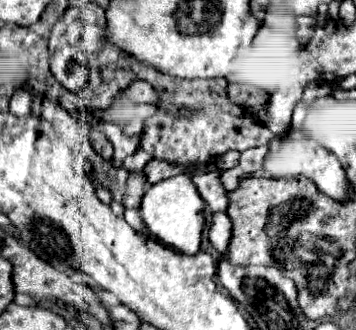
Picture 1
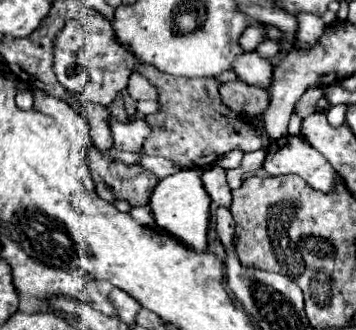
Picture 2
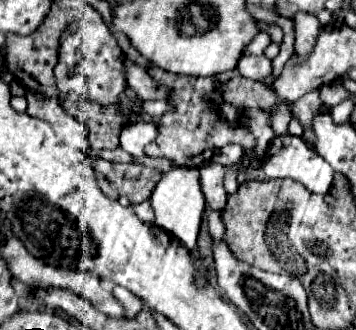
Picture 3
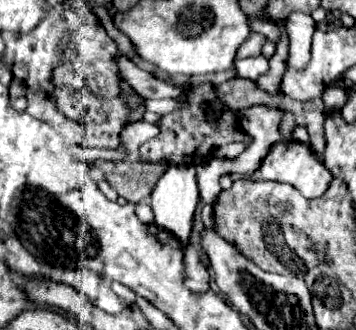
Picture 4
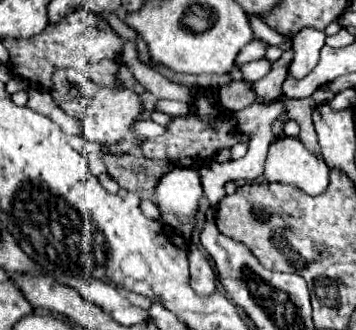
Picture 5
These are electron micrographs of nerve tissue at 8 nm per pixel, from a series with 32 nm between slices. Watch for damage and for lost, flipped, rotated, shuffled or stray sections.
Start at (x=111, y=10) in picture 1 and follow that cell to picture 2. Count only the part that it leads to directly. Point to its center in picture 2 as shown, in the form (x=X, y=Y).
(x=185, y=31)

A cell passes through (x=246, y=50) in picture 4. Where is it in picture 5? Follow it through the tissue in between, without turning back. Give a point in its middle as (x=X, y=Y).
(x=256, y=50)

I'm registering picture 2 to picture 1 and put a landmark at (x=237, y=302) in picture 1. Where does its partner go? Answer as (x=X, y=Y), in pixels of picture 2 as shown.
(x=250, y=314)

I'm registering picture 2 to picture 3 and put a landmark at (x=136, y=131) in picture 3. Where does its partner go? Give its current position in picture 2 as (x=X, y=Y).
(x=132, y=127)

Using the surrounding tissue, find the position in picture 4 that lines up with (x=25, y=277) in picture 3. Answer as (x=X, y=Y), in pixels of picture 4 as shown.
(x=26, y=275)

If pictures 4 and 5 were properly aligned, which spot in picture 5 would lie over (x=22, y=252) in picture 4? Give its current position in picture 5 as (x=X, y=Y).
(x=24, y=257)

